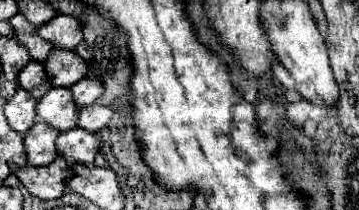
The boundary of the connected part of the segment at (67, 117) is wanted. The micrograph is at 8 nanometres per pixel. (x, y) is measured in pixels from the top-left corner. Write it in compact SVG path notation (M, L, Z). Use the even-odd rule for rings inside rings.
M51 88L39 102L37 102L37 120L53 126L59 132L71 130L77 122L77 104L71 98L71 90L57 90Z

